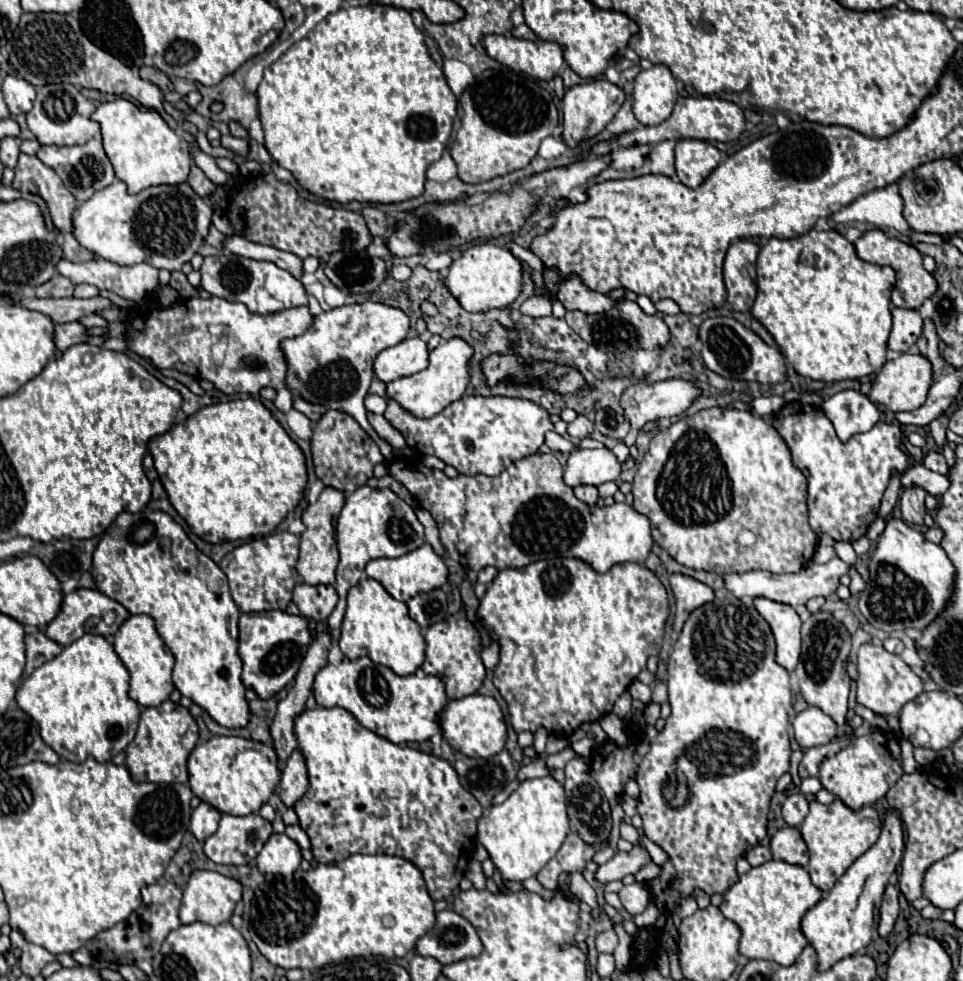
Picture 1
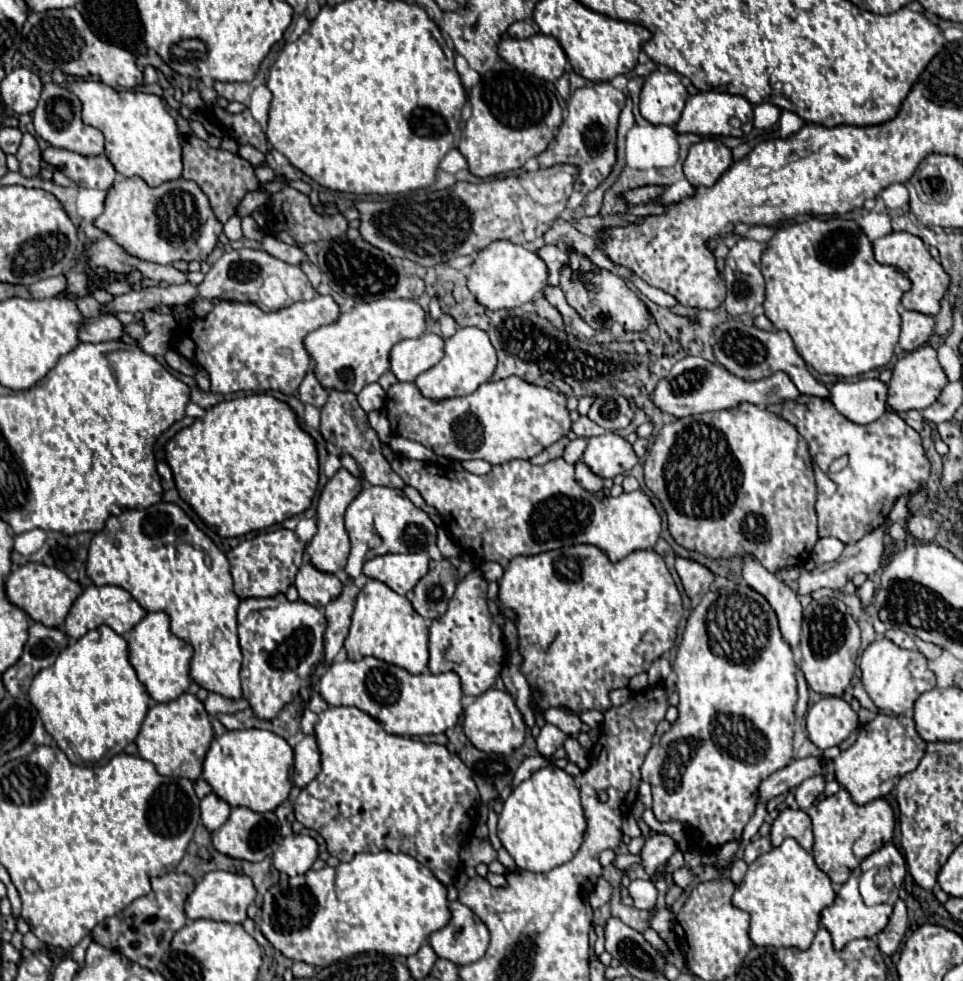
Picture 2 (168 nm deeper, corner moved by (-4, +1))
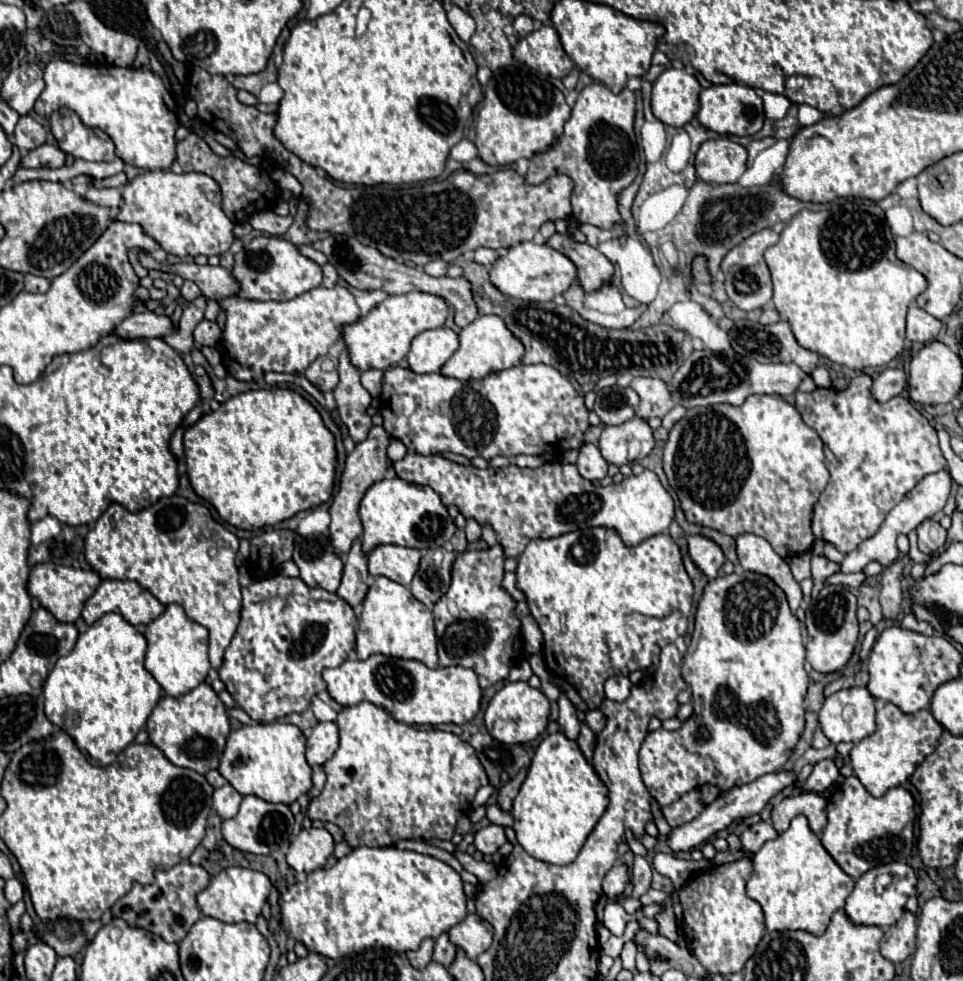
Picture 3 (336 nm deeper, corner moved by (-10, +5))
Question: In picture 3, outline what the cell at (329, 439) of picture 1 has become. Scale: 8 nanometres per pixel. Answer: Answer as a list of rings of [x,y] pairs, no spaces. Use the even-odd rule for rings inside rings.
[[[345,349],[339,355],[337,369],[339,369],[339,383],[333,389],[337,411],[349,429],[349,437],[355,443],[361,443],[367,439],[367,433],[373,427],[371,417],[367,413],[371,405],[371,395],[361,385],[359,371],[349,363],[349,355]]]

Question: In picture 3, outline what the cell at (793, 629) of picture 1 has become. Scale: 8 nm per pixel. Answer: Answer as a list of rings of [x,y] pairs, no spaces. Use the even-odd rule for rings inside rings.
[[[751,533],[739,535],[737,537],[737,555],[739,555],[739,563],[743,569],[771,577],[771,581],[775,581],[775,585],[779,585],[783,589],[783,593],[787,595],[791,611],[797,613],[797,609],[803,601],[801,587],[795,581],[789,565],[773,551],[773,547],[765,539],[751,535]]]

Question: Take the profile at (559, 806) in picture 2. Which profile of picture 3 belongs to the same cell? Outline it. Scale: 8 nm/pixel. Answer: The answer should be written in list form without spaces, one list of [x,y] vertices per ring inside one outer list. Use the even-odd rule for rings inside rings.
[[[553,733],[537,747],[527,779],[513,801],[513,831],[531,857],[551,865],[569,865],[605,813],[607,803],[607,787],[585,761],[579,745],[563,733]]]

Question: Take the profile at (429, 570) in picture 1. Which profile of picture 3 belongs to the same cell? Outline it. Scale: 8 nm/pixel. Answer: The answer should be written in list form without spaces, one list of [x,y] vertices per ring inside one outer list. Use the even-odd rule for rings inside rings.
[[[379,545],[369,553],[369,573],[373,577],[389,577],[395,583],[409,587],[415,569],[419,569],[421,553],[399,545]]]

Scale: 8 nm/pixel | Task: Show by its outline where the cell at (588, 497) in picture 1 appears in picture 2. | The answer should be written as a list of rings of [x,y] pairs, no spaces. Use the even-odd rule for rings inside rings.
[[[577,461],[577,463],[575,463],[575,479],[577,479],[577,483],[579,483],[583,489],[587,489],[587,491],[591,491],[591,493],[601,491],[601,487],[603,487],[603,479],[597,477],[583,461]]]

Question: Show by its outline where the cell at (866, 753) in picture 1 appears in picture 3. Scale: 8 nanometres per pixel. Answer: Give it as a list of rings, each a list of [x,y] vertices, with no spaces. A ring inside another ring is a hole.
[[[887,703],[877,711],[877,729],[851,749],[851,767],[863,787],[873,795],[881,797],[885,791],[903,785],[915,771],[915,767],[935,751],[941,735],[939,723],[933,719],[929,709],[919,713],[903,713],[899,707]]]

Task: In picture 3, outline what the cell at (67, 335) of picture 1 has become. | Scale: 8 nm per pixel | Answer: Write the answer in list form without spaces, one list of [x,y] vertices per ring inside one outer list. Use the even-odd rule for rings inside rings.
[[[151,311],[147,313],[133,313],[127,319],[123,319],[115,331],[121,339],[145,339],[145,337],[163,337],[173,333],[171,319],[165,315],[155,315]]]

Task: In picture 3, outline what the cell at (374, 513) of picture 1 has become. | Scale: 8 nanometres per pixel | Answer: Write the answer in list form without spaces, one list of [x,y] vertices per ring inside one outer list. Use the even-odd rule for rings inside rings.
[[[399,477],[383,479],[373,483],[361,499],[359,517],[363,523],[361,547],[367,555],[379,545],[403,545],[417,549],[437,549],[443,547],[455,535],[455,523],[449,521],[447,507],[441,503],[439,495],[431,487],[411,485]]]

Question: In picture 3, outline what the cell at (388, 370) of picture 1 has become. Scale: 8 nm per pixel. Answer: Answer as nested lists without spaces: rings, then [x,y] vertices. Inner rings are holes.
[[[447,327],[423,331],[411,341],[411,349],[407,355],[409,369],[419,375],[437,373],[445,365],[445,361],[457,351],[457,347],[457,333]]]

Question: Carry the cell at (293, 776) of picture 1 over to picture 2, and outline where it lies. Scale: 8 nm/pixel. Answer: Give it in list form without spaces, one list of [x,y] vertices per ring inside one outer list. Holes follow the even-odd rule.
[[[305,735],[297,745],[295,745],[295,773],[293,773],[293,783],[297,787],[309,785],[317,773],[321,771],[321,757],[319,757],[319,747],[315,735]]]

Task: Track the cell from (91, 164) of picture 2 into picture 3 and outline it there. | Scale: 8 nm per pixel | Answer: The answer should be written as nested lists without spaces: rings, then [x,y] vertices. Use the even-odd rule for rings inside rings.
[[[41,145],[33,151],[29,151],[25,155],[25,159],[21,161],[21,167],[51,167],[51,169],[57,169],[57,167],[63,167],[67,161],[67,155],[55,147],[55,145]]]

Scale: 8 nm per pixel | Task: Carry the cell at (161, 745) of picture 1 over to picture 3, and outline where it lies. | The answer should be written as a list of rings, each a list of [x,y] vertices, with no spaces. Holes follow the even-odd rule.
[[[201,683],[199,687],[177,699],[161,697],[147,719],[149,741],[155,747],[159,747],[173,765],[187,767],[203,775],[209,773],[211,769],[217,769],[219,755],[223,753],[229,731],[231,727],[229,727],[227,709],[207,683]]]

